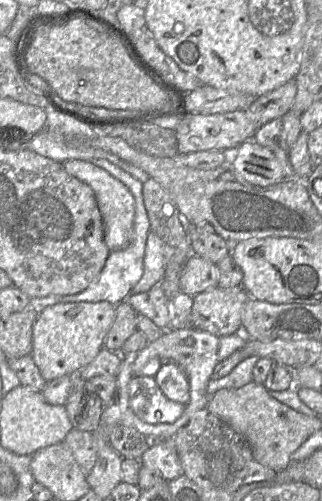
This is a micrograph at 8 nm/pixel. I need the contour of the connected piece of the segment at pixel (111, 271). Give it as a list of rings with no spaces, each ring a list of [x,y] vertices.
[[[92,159],[90,162],[104,169],[114,178],[122,182],[133,195],[135,201],[133,241],[124,249],[110,251],[99,277],[84,291],[74,295],[49,295],[46,297],[31,298],[30,308],[32,308],[38,314],[40,314],[46,307],[55,305],[57,303],[107,301],[116,306],[117,304],[126,301],[128,296],[131,294],[132,288],[137,284],[143,275],[143,260],[146,239],[150,231],[150,224],[143,201],[142,182],[105,159]]]

